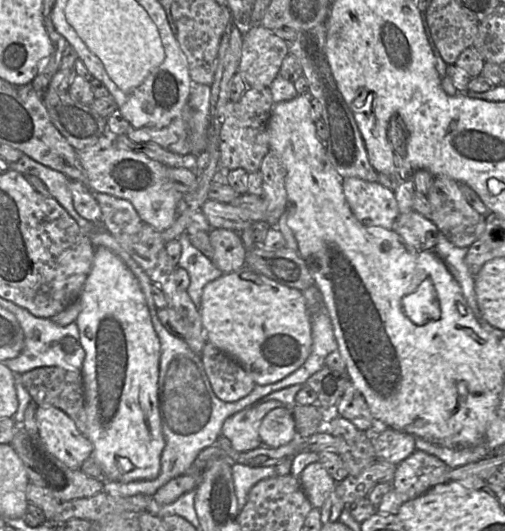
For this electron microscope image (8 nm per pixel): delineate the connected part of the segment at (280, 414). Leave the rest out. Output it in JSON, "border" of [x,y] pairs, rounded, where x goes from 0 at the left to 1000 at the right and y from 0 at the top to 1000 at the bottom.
{"border":[[[549,766],[519,789],[511,817],[521,838],[549,844],[572,834],[588,819],[576,766]]]}

